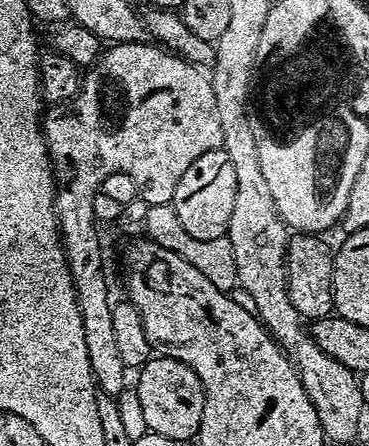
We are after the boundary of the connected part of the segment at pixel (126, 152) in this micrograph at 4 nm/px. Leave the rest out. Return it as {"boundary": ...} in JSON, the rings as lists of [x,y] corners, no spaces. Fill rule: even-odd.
{"boundary":[[[153,42],[145,43],[115,43],[107,46],[102,54],[98,56],[97,61],[90,64],[88,70],[83,74],[82,87],[78,91],[76,98],[71,99],[65,105],[54,105],[45,112],[44,115],[44,134],[46,137],[46,148],[50,150],[50,157],[54,174],[56,176],[56,210],[58,212],[58,230],[62,232],[62,248],[66,250],[66,264],[72,273],[72,281],[76,289],[76,301],[80,305],[80,321],[84,321],[84,345],[88,345],[88,361],[94,374],[94,382],[98,391],[103,391],[109,395],[118,397],[122,395],[124,388],[127,386],[126,375],[128,368],[120,357],[120,345],[116,345],[116,327],[114,325],[114,308],[112,298],[110,299],[110,283],[106,280],[106,267],[102,264],[102,251],[98,248],[98,231],[94,217],[94,197],[99,194],[104,177],[112,173],[128,173],[135,177],[140,177],[140,195],[145,202],[152,206],[164,206],[173,204],[174,190],[184,177],[184,172],[188,170],[188,165],[196,161],[209,151],[217,151],[222,145],[222,134],[220,133],[220,113],[216,109],[216,93],[210,84],[210,75],[207,74],[201,66],[187,63],[185,59],[155,45]]]}

